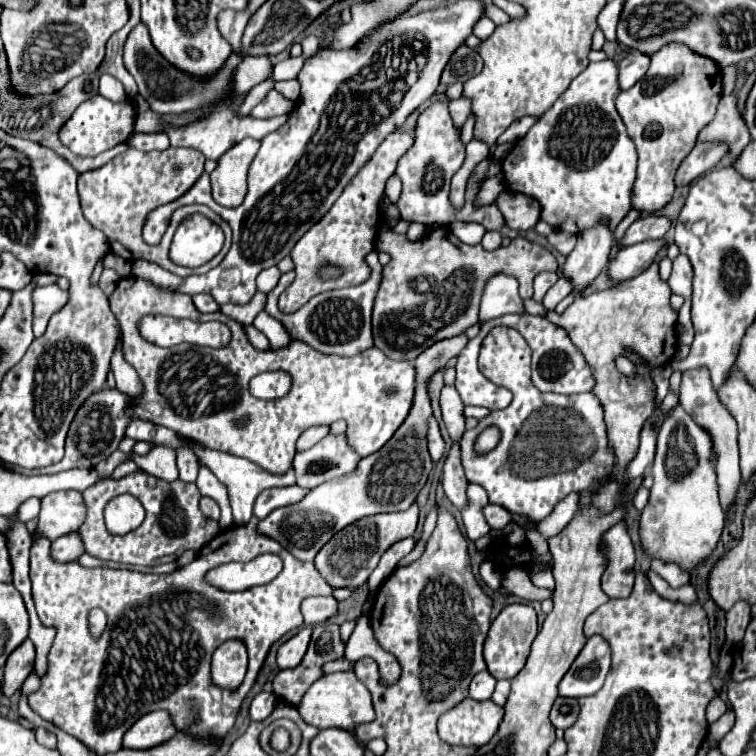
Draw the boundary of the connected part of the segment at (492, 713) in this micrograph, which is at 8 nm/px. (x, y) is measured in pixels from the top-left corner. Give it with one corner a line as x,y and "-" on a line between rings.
463,699
453,709
439,717
439,737
449,745
481,747
491,741
497,733
499,721
503,719
503,707
489,701

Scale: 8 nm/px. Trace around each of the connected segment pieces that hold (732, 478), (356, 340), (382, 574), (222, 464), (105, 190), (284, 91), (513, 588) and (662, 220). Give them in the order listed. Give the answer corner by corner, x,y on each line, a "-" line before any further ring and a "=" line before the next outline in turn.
689,369
683,373
683,381
681,381
681,405
685,407
685,411
701,425
705,427
715,443
715,451
717,451
717,483
719,483
719,497
721,497
721,507
723,511
729,509
729,505
733,503
733,497
737,493
737,485
741,481
741,471
739,471
739,449
737,449
737,423
731,417
731,413
723,407
723,403
719,403
719,397
711,385
711,379
707,375
707,371
701,369
=
369,253
367,255
367,265
371,267
371,275
367,279
367,283
355,285
355,287
347,287
347,289
335,289
335,291
327,291
317,295
315,299
311,299
307,305
303,305
299,311
285,315
279,311
277,307
277,297
281,295
281,291
285,289
285,273
281,275
277,287
273,291
269,291
269,299
265,305
265,311
275,317
277,321
281,321
285,325
285,329
291,333
293,339
299,339
307,345
311,345
313,349
317,349
319,353
327,353
327,355
357,355
369,347
373,347
373,337
371,337
371,309
373,309
373,299
375,293
379,289
379,279
381,279
381,263
377,259
377,253
=
401,539
399,543
393,543
393,545
381,555
381,561
379,561
377,569
371,573
371,577
369,577
369,581
367,581
371,593
375,593
375,591
383,585
383,581
391,575
391,571
395,569
395,565
397,565
405,555
409,555
413,547
415,547
415,539
=
185,443
189,447
193,447
199,465
205,465
223,485
227,485
229,491
229,501
231,501
231,509
233,509
233,523
235,525
247,525
251,519
251,511
253,511
253,503
257,499
257,495
265,489
271,487
287,487
287,485
295,485
295,471
289,469
285,475
269,475
267,471
263,471
259,465
243,459
243,457
235,457
223,451
215,451
209,447
203,447
201,443
=
129,147
125,153
113,157
107,165
79,175
79,199
81,199
83,215
93,227
97,227
99,231
103,231
107,235
111,253
115,253
115,255
119,255
127,261
135,261
135,259
155,261
163,269
177,273
177,271
185,271
185,269
173,265
169,255
167,255
171,239
173,239
175,231
186,217
194,213
203,214
213,222
221,224
225,234
221,251
211,261
198,267
206,268
207,273
219,265
232,245
230,226
215,212
209,210
207,206
186,205
177,209
172,214
161,245
157,245
157,247
147,245
141,237
143,235
143,223
145,223
149,211
153,211
155,207
161,207
165,203
171,203
173,199
187,193
187,189
191,189
193,183
197,183
199,177
203,175
205,161
206,158
195,149
169,147
165,151
135,151
133,147
=
297,79
279,81
279,83
275,83
275,89
277,89
283,97
287,97
287,99
291,99
291,101
297,101
297,97
299,97
299,81
297,81
=
509,569
503,573
501,579
503,587
507,587
513,595
525,599
525,601
543,601
551,597
551,590
535,587
523,569
=
649,215
649,217
641,217
637,219
621,237
621,241
617,243
619,247
629,247
635,245
639,241
649,241
649,239
661,239
667,229
671,227
671,221
665,215

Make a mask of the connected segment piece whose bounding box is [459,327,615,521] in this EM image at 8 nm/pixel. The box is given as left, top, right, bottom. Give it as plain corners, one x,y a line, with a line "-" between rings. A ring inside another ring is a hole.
495,327
483,339
481,353
479,353
479,371
493,383
509,389
513,393
513,401
509,407
501,411
491,411
487,417
479,419
479,425
471,431
465,431
459,447
463,453
463,467
469,483
481,485
487,495
489,503
507,509
509,513
527,515
535,521
545,519
557,501
567,497
573,491
583,491
591,483
601,481
605,475
611,473
615,457
611,455
609,441
607,441
607,427
603,421
603,409
595,395
579,393
579,395
557,395
557,393
541,393
531,383
531,351
527,341
511,327
-
489,425
497,425
501,431
501,443
487,455
477,455
473,449
475,437

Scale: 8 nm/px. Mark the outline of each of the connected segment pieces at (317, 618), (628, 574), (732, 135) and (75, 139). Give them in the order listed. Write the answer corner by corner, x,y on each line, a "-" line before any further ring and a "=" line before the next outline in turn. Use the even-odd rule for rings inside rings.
332,595
307,597
301,603
301,613
303,613
307,625
323,623
337,613
337,601
=
625,521
617,523
605,533
605,551
609,565
603,573
603,591
611,599
629,597
633,591
633,565
635,565
635,549
627,535
=
735,93
731,95
723,95
721,103
717,107
717,115
715,119
699,133
697,141
721,141
727,143
727,153
731,155
731,159
735,161
743,147
751,141
751,135
745,127
745,121
741,117
741,111
737,107
737,99
=
101,95
91,97
83,105
77,107
77,111
71,115
69,125
71,127
61,127
59,131
59,141
69,147
75,155
99,155
113,145
121,143
127,139
127,135
133,131
135,125
135,105
133,101
121,101
113,103
-
71,129
71,131
69,131

